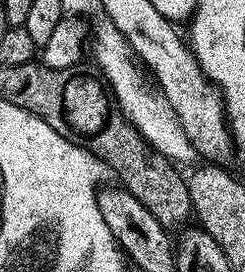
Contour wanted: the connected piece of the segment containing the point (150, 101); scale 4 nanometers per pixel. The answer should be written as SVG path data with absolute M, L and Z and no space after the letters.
M105 19L99 21L99 25L92 29L92 40L89 42L88 49L90 53L94 52L94 61L102 68L103 74L101 73L101 76L104 78L118 108L126 116L127 121L137 129L139 135L146 140L146 144L155 153L165 158L167 162L179 163L178 161L195 160L194 149L190 146L189 139L184 135L178 117L172 111L168 99L151 84L143 66L128 56L128 46L124 35L120 35L120 31L116 31L112 22Z

